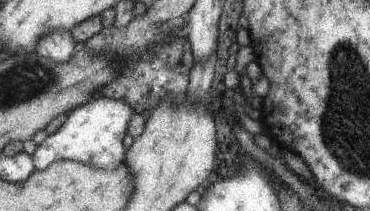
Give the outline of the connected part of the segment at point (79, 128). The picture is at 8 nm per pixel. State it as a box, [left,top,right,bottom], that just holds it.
[34,96,135,170]

